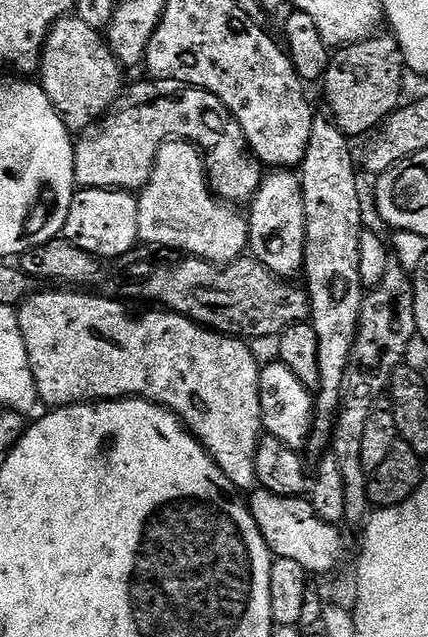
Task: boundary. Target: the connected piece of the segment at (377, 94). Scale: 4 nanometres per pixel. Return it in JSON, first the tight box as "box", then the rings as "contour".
{"box":[323,34,407,138],"contour":[[[378,34],[358,44],[346,44],[336,49],[323,77],[325,100],[329,103],[328,115],[348,138],[368,137],[395,109],[401,107],[401,79],[404,76],[407,76],[405,59],[392,34]]]}

